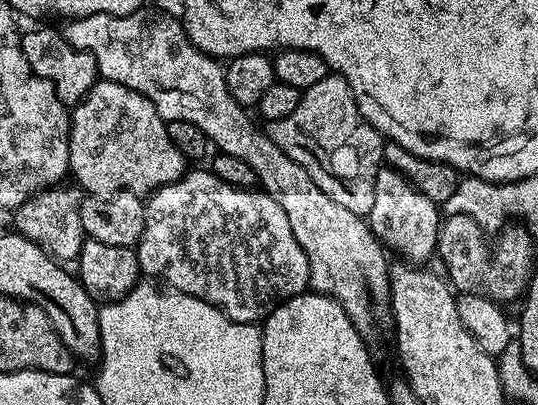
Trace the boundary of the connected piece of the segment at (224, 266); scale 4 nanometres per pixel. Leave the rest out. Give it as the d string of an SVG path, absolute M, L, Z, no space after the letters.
M194 168L176 179L176 181L169 182L167 186L162 186L159 190L153 191L145 199L145 204L146 219L144 220L144 232L136 247L138 269L143 275L149 276L151 279L163 278L170 285L167 287L171 291L187 294L188 296L196 296L200 300L204 300L216 307L220 312L227 314L233 322L249 322L251 324L261 323L266 315L271 310L277 308L281 302L286 302L289 298L295 298L298 294L307 293L310 286L308 256L304 256L304 248L300 248L300 244L296 244L296 236L288 225L288 215L284 213L284 208L280 208L280 204L276 204L274 197L266 193L265 190L233 186L220 176L216 176L214 171L209 168Z

